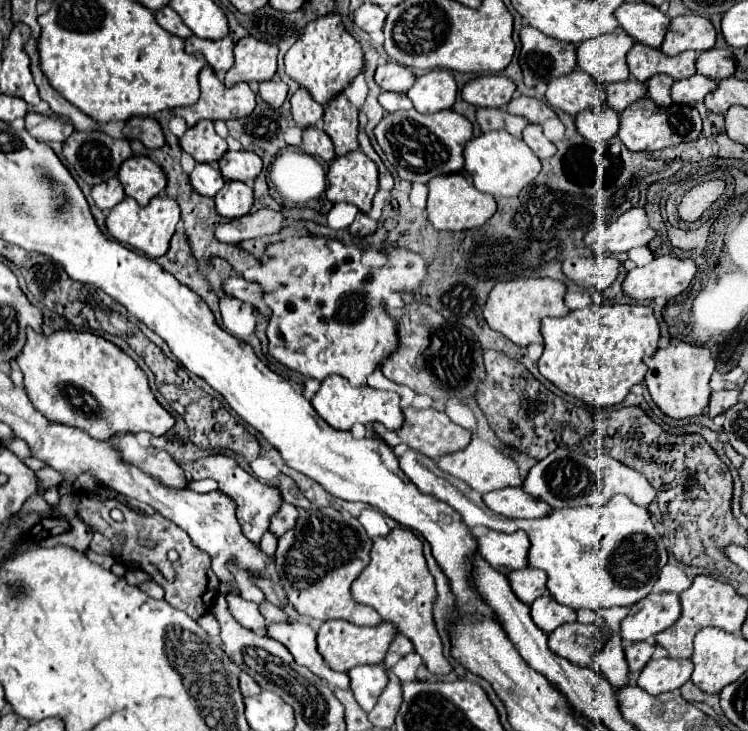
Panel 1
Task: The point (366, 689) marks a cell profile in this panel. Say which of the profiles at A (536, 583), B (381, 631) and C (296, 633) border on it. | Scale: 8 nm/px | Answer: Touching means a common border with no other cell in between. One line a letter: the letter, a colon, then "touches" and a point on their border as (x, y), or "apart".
A: apart
B: touches (363, 664)
C: touches (349, 680)

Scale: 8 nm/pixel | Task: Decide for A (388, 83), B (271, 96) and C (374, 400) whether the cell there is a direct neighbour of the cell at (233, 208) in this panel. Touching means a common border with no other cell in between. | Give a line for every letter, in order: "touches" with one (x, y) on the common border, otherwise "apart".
A: apart
B: apart
C: apart

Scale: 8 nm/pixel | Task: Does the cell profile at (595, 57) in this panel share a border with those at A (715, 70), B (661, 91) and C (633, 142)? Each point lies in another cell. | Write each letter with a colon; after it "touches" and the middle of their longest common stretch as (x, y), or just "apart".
A: apart
B: apart
C: apart

